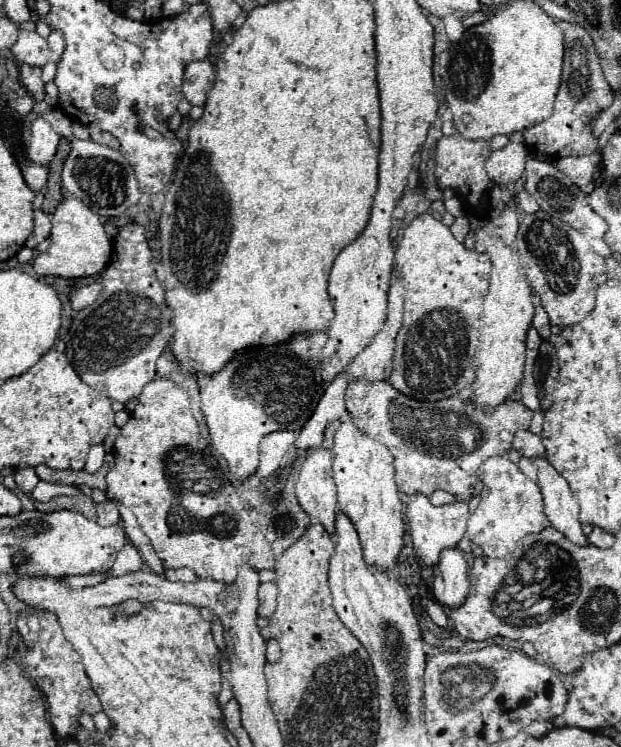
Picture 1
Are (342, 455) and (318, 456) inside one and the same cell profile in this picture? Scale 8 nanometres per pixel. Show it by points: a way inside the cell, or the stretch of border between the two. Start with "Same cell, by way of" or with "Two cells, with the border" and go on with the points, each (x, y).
Two cells, with the border (330, 448), (333, 456), (332, 476), (338, 491), (339, 513)

